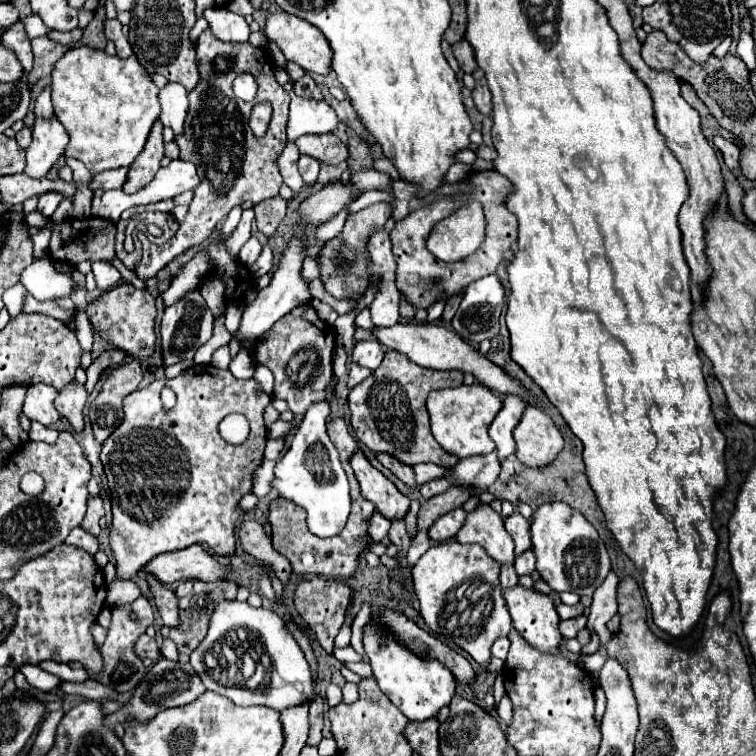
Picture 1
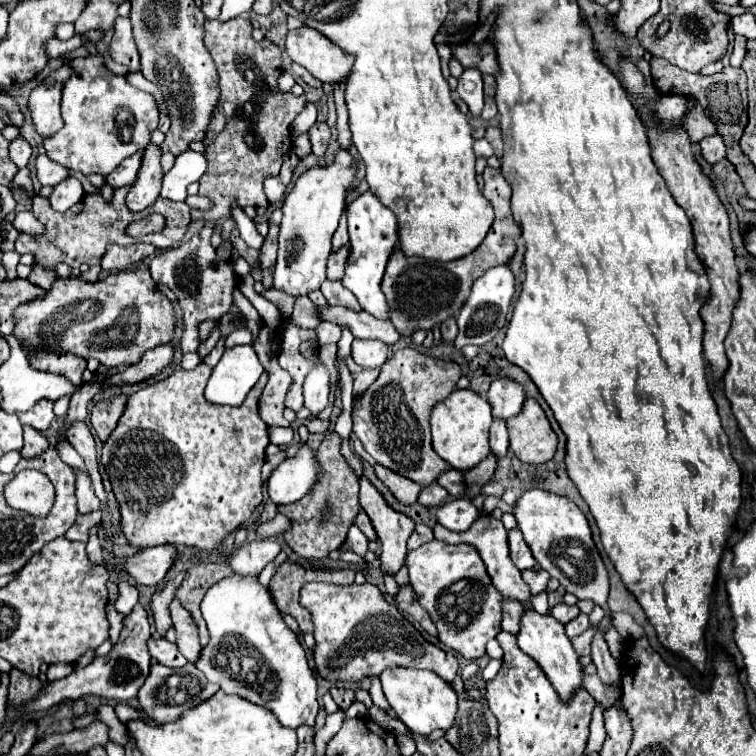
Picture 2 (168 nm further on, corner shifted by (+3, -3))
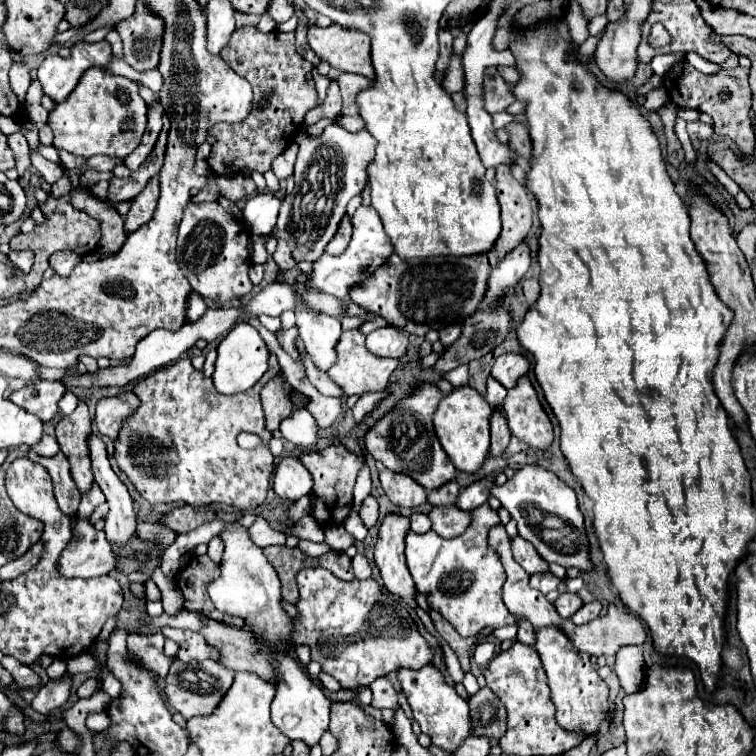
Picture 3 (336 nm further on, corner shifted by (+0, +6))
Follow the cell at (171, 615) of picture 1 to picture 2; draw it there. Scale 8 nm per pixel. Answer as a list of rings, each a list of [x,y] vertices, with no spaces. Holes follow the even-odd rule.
[[[174,600],[170,604],[170,612],[172,612],[172,624],[176,628],[176,644],[178,644],[180,652],[184,652],[184,658],[190,664],[196,664],[196,660],[200,658],[200,652],[202,652],[196,622],[192,620],[190,612],[182,608],[182,604],[178,600]]]

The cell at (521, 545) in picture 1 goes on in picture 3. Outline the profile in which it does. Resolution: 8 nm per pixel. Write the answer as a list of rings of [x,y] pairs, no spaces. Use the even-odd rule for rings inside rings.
[[[521,535],[511,539],[511,547],[513,547],[513,555],[515,561],[519,561],[519,565],[529,573],[539,573],[539,571],[547,571],[547,561],[543,561],[543,557],[539,557],[539,553],[535,551],[535,547],[531,547],[531,543],[527,539],[523,539]]]

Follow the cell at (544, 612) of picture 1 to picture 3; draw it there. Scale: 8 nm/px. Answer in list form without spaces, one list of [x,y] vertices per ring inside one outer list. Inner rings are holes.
[[[553,625],[537,629],[535,639],[537,641],[533,647],[543,661],[549,687],[551,687],[551,699],[557,707],[559,725],[573,731],[585,731],[587,735],[595,733],[601,727],[601,723],[609,719],[609,709],[613,709],[613,705],[609,703],[609,697],[607,697],[609,689],[605,681],[599,677],[599,673],[593,669],[589,655],[577,651],[577,647],[573,647],[567,635]]]

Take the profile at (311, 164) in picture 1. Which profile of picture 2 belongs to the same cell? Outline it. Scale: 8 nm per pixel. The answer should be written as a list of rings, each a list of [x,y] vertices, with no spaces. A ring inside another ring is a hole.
[[[308,134],[298,136],[296,142],[294,142],[294,152],[296,152],[296,156],[300,156],[300,158],[304,160],[304,158],[310,154],[310,150],[312,150],[312,144],[308,142]]]

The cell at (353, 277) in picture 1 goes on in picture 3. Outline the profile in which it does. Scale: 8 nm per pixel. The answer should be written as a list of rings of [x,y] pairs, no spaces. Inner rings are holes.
[[[345,217],[345,219],[341,220],[337,235],[334,235],[333,239],[331,239],[331,243],[327,245],[327,253],[329,253],[329,255],[341,255],[349,245],[352,232],[352,223]]]

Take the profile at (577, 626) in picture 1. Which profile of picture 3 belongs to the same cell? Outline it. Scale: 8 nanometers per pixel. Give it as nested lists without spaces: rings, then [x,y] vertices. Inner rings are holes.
[[[593,601],[593,603],[583,605],[583,607],[571,617],[571,621],[573,621],[575,625],[583,625],[583,623],[589,623],[591,619],[599,617],[599,613],[601,613],[601,603],[599,603],[599,601]]]

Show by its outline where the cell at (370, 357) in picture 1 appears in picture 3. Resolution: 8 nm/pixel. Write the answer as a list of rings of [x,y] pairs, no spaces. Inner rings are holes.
[[[381,327],[367,335],[367,349],[377,357],[401,357],[409,345],[407,335],[399,333],[395,327]]]

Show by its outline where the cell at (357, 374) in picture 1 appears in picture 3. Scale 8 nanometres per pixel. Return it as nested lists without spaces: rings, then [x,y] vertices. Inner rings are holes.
[[[351,329],[351,331],[343,331],[343,335],[339,339],[339,347],[337,347],[337,363],[335,363],[335,367],[331,367],[331,371],[327,375],[333,383],[337,383],[343,389],[345,395],[377,393],[377,391],[385,389],[389,375],[393,373],[397,363],[399,363],[397,359],[383,359],[377,355],[371,355],[365,347],[365,335],[359,329]]]

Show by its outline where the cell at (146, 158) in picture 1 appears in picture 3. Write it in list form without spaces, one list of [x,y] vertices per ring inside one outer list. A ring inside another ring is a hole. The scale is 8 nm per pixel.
[[[159,175],[151,177],[147,181],[145,189],[135,199],[131,199],[129,213],[125,215],[125,229],[127,229],[127,233],[133,233],[135,229],[145,225],[153,217],[157,199],[159,199]]]

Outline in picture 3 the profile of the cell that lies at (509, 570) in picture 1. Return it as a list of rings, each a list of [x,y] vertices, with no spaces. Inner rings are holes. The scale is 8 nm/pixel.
[[[517,619],[517,641],[533,645],[535,643],[535,629],[527,619]]]

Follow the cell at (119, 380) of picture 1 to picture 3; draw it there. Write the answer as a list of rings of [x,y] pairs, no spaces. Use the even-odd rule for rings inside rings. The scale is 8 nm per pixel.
[[[125,391],[115,397],[99,399],[97,413],[95,413],[95,425],[97,425],[99,433],[109,439],[115,439],[115,435],[119,433],[121,421],[127,415],[131,415],[135,411],[135,407],[139,407],[139,399],[133,391]]]

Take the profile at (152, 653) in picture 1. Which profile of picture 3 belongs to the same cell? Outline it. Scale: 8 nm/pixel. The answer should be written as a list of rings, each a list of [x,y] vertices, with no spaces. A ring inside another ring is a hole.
[[[163,627],[161,629],[165,639],[173,639],[179,645],[177,651],[177,659],[181,659],[183,663],[193,663],[193,661],[203,661],[203,659],[215,659],[215,651],[211,651],[211,647],[207,647],[205,639],[195,633],[195,631],[181,631],[181,629],[173,629],[173,627]]]

